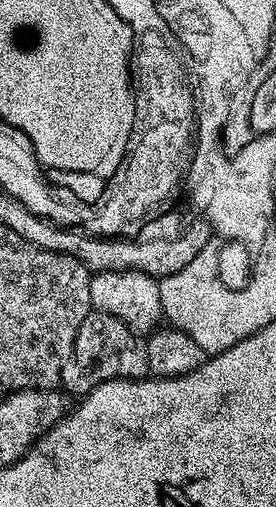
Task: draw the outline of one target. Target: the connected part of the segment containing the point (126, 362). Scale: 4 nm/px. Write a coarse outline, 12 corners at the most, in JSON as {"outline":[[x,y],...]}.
{"outline":[[92,311],[72,369],[87,386],[140,381],[146,342],[116,315]]}

